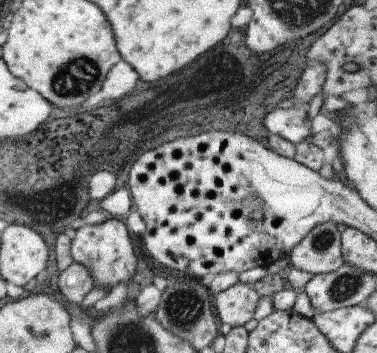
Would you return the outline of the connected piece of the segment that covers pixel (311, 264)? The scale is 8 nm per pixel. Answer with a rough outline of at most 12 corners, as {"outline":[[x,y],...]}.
{"outline":[[334,223],[314,226],[288,264],[313,275],[344,264]]}

